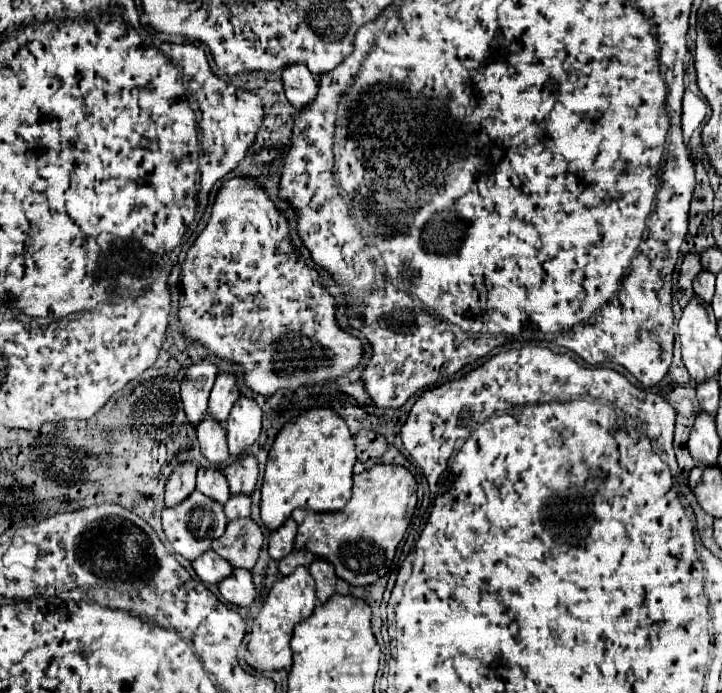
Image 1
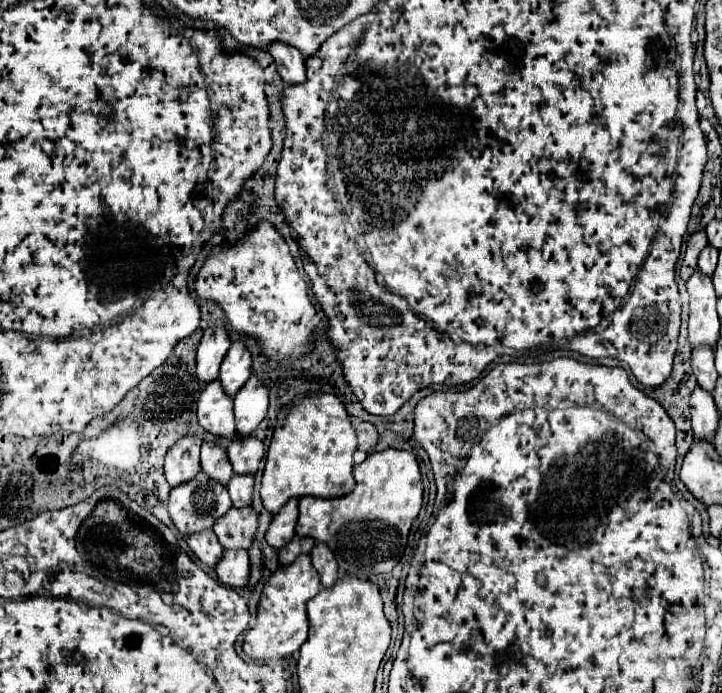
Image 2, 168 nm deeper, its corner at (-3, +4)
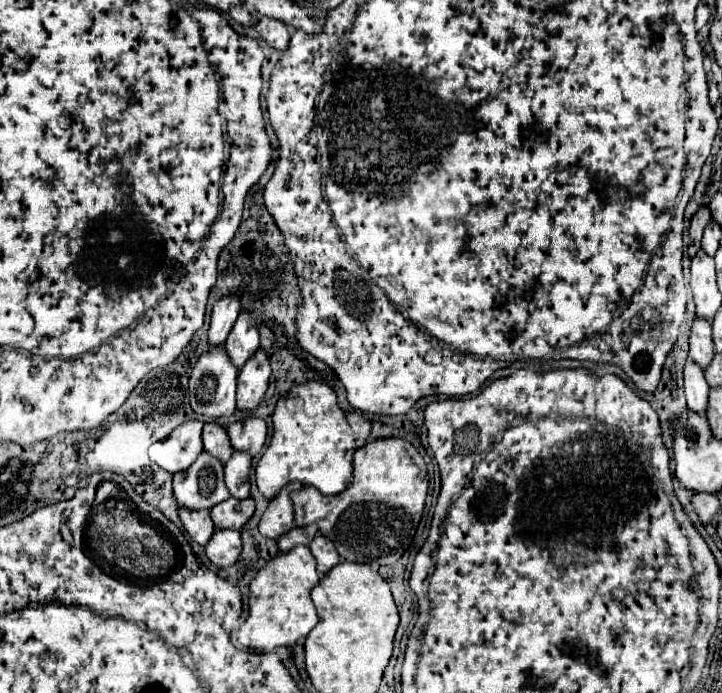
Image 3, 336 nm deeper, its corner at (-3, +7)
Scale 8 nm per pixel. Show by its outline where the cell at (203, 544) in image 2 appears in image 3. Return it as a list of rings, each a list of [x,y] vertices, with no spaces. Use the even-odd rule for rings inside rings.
[[[178,507],[178,515],[180,515],[180,521],[184,523],[184,529],[190,533],[190,537],[200,543],[200,545],[206,545],[210,535],[214,533],[214,523],[210,519],[210,513],[208,509],[196,509],[196,511],[190,511],[190,509],[182,509]]]

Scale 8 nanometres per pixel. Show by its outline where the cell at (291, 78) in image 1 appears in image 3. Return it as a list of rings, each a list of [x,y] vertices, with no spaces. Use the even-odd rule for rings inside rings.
[[[262,17],[262,21],[258,21],[256,25],[256,31],[270,47],[278,51],[284,51],[290,43],[290,29],[282,21],[274,21],[272,17]]]

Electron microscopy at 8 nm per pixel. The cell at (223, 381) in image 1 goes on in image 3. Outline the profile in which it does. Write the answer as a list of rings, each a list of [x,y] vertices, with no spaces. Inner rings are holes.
[[[240,313],[224,347],[226,347],[232,363],[236,367],[242,367],[248,361],[250,353],[254,353],[260,347],[258,341],[260,341],[260,335],[254,325],[254,319],[248,313]]]

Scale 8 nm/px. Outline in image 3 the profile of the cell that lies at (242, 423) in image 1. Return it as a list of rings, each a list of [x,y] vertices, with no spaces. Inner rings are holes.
[[[258,349],[240,369],[238,375],[238,409],[254,411],[268,389],[270,361],[264,349]]]

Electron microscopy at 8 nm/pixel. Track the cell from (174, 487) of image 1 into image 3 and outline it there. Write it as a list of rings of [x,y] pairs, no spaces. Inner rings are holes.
[[[202,421],[178,425],[164,441],[150,447],[150,459],[168,473],[188,469],[202,453]]]

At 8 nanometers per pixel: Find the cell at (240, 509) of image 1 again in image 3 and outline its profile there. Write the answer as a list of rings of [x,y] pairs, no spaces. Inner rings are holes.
[[[234,451],[230,461],[224,465],[226,469],[226,487],[230,495],[236,499],[246,499],[250,495],[250,467],[252,467],[252,457],[248,453],[238,453]]]

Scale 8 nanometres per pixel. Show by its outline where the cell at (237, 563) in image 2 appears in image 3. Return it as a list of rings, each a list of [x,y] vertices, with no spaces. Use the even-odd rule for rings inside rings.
[[[216,529],[206,543],[206,557],[218,567],[230,567],[238,561],[242,551],[240,531],[236,529]]]

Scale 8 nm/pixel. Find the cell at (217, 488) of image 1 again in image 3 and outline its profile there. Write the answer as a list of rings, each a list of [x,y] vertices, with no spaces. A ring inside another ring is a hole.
[[[206,421],[204,423],[202,439],[204,439],[204,449],[208,453],[212,453],[214,457],[218,457],[222,463],[226,463],[230,459],[230,455],[234,453],[226,429],[216,421]]]

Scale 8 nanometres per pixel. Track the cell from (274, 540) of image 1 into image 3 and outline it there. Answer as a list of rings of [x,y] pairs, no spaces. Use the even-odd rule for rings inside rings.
[[[294,481],[290,485],[286,485],[278,497],[268,501],[268,507],[260,519],[260,533],[268,539],[276,539],[280,535],[284,535],[286,531],[290,531],[294,527],[294,509],[292,509],[292,501],[290,501],[290,493],[298,491],[302,487],[302,483]]]

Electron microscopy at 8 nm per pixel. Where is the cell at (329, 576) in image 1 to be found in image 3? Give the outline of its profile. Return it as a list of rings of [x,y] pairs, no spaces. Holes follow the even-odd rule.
[[[320,533],[310,543],[310,551],[312,551],[312,555],[318,561],[318,573],[320,575],[326,575],[334,565],[340,563],[340,557],[338,557],[332,541],[328,541],[326,537],[322,537]]]

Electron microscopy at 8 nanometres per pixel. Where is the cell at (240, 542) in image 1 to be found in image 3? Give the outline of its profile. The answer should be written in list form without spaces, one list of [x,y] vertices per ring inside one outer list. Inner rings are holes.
[[[230,497],[228,501],[222,501],[210,509],[212,521],[218,529],[242,529],[242,525],[252,517],[254,513],[254,499],[236,499]]]

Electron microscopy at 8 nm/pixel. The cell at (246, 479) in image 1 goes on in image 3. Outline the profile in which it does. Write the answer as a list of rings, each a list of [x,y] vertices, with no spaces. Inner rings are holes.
[[[256,415],[242,421],[232,421],[228,425],[228,435],[234,451],[246,451],[250,455],[258,455],[266,441],[266,421]]]

